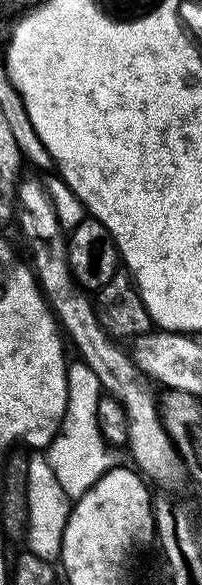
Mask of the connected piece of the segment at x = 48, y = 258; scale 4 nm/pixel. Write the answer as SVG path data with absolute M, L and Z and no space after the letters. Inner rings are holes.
M23 179L16 188L16 220L18 216L18 228L22 231L22 240L26 243L26 248L30 251L29 267L32 269L34 278L38 282L38 287L51 312L54 319L60 325L61 331L64 333L65 339L74 343L74 348L79 352L81 363L88 365L92 370L92 374L96 374L99 385L109 395L115 396L126 408L126 417L129 422L129 438L127 440L127 449L130 448L132 461L135 467L151 481L166 480L168 482L176 482L185 479L186 471L183 466L182 458L177 452L170 440L170 436L163 428L162 420L158 417L158 405L154 403L154 396L145 388L143 383L144 377L135 366L131 353L126 352L122 348L117 348L114 343L98 325L98 319L94 314L94 306L91 297L83 290L79 284L74 281L74 275L70 273L68 266L68 258L66 257L66 241L64 229L58 225L58 215L54 210L54 203L49 194L46 193L45 185L39 180Z

